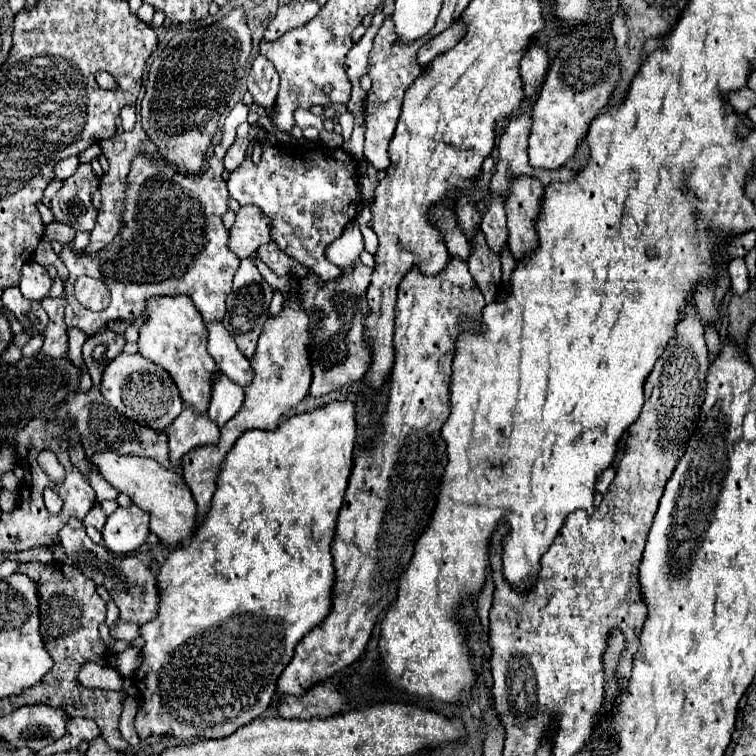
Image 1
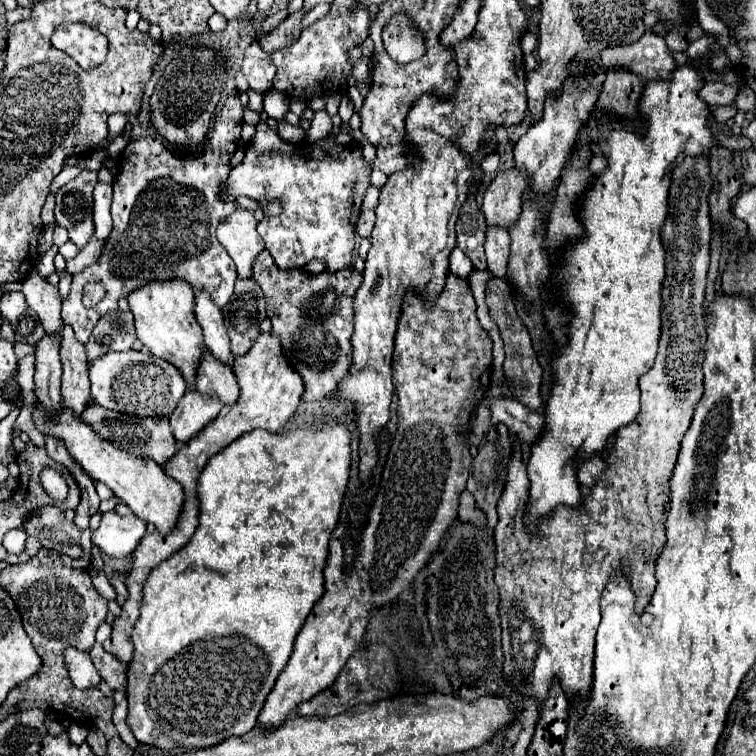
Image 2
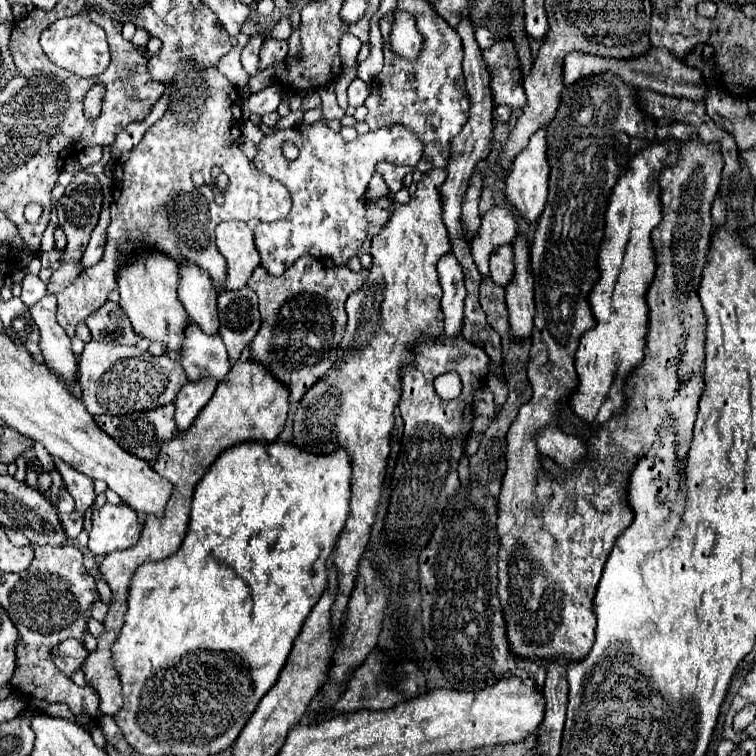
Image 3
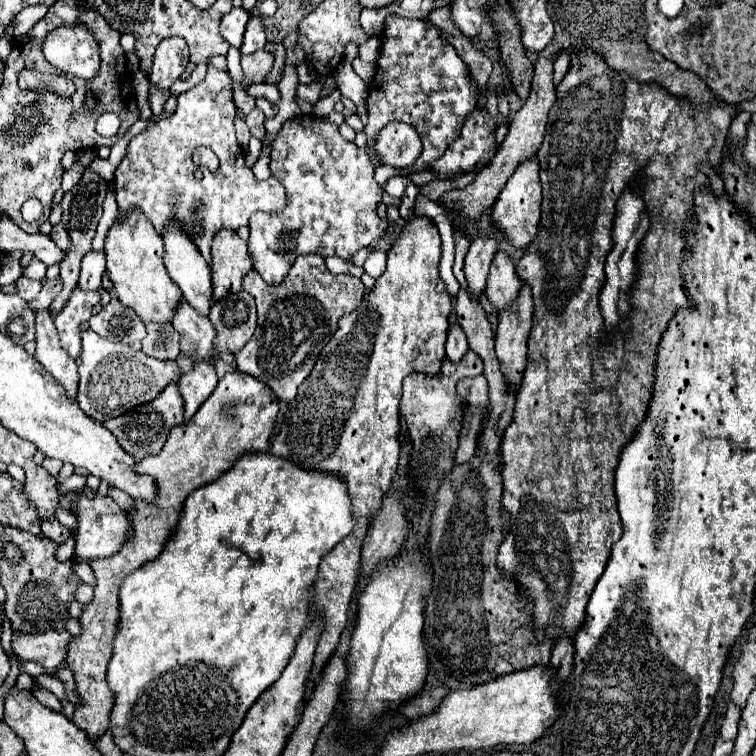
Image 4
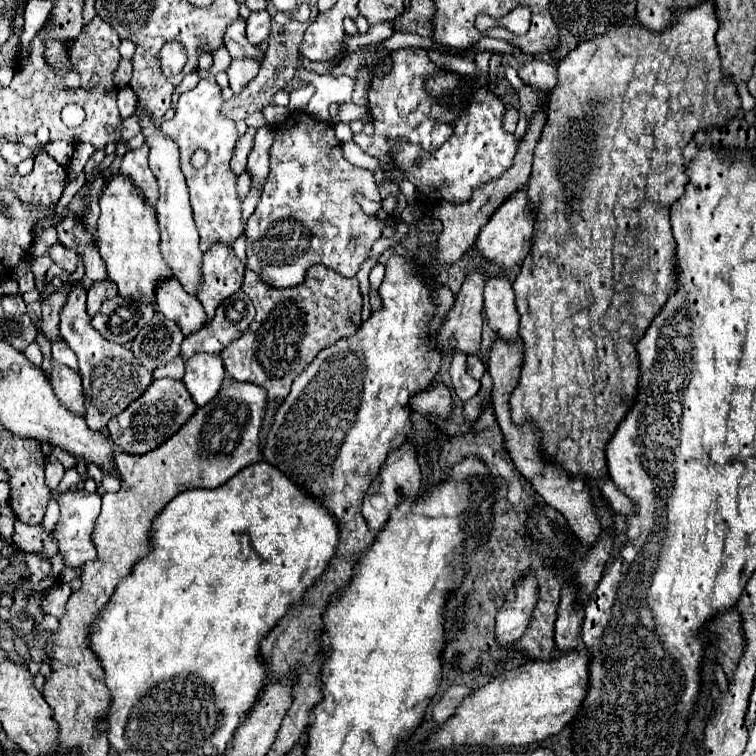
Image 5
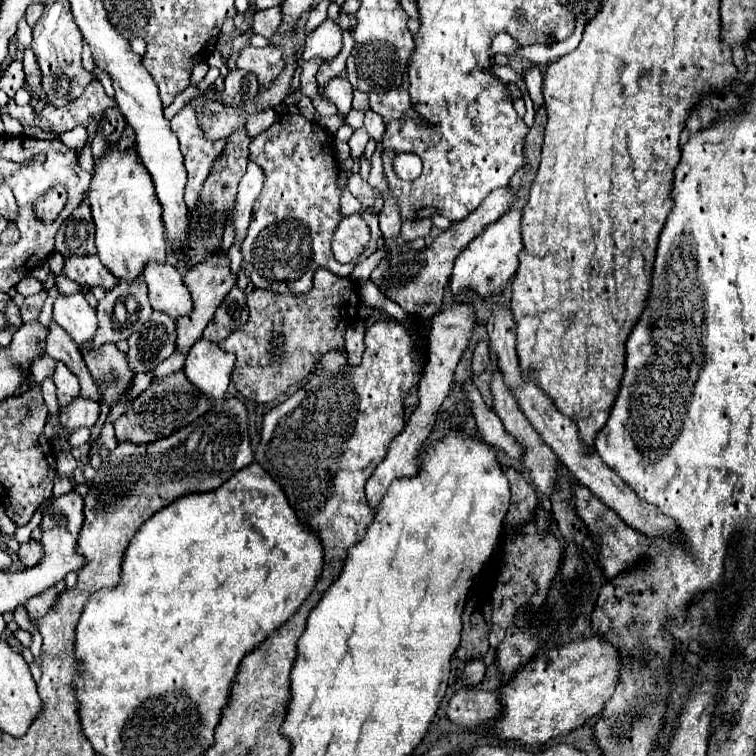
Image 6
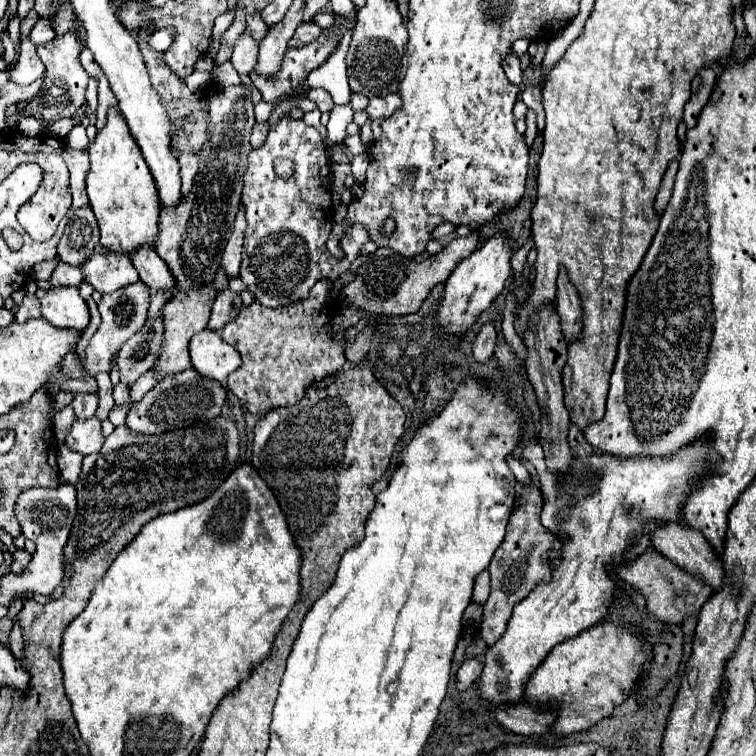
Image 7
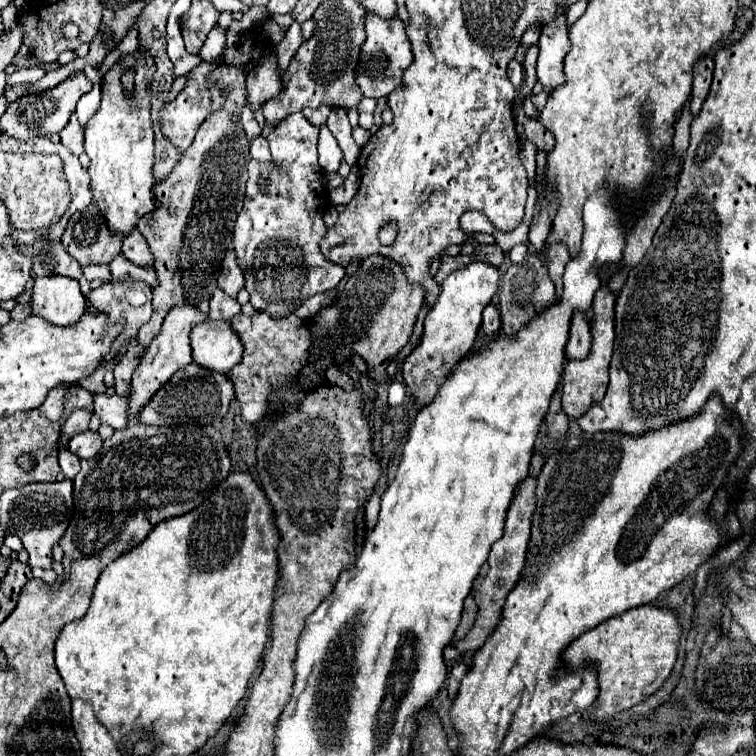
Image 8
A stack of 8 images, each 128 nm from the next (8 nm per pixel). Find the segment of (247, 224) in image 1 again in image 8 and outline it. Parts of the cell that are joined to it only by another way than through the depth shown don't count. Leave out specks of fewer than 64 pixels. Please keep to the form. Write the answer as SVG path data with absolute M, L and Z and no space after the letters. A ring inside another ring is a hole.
M174 306L166 318L164 318L164 324L158 332L158 336L148 344L148 350L144 354L144 360L140 362L140 368L136 370L136 376L132 376L132 394L130 394L130 420L134 420L140 412L140 408L154 396L154 392L164 386L170 376L176 372L176 370L182 370L186 368L188 364L192 364L192 350L190 350L190 330L196 326L196 324L202 324L208 316L194 308L194 306Z

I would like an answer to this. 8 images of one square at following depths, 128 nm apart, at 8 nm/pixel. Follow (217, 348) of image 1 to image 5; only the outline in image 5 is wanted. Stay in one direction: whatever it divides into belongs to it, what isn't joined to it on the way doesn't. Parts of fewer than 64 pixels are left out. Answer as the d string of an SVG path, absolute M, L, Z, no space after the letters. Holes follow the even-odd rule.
M138 102L136 112L140 114L140 126L142 132L146 136L146 142L150 144L150 168L154 172L154 176L158 178L160 184L160 198L156 204L156 212L158 212L158 226L160 226L160 250L162 256L166 260L166 264L170 266L172 274L176 276L176 280L182 284L182 288L190 294L190 296L198 296L200 292L200 280L202 280L202 252L198 248L198 232L194 226L194 218L192 218L192 210L190 210L190 202L188 202L188 186L184 182L184 174L180 170L178 164L178 148L172 140L168 140L168 136L160 136L160 130L152 124L148 112L144 110L144 106Z

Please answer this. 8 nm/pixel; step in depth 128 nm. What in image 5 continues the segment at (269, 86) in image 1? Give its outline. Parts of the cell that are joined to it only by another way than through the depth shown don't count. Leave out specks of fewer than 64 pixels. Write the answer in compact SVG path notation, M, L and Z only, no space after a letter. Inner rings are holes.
M266 10L262 12L252 12L248 16L248 22L246 22L246 36L248 36L248 42L258 46L260 42L264 42L270 34L270 14Z

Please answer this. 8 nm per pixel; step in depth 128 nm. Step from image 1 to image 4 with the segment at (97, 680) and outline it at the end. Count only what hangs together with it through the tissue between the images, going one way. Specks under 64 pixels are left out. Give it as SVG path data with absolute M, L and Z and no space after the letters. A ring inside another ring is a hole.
M44 632L36 636L20 636L20 640L12 640L12 648L22 660L38 662L44 668L58 668L66 664L70 640L70 632Z

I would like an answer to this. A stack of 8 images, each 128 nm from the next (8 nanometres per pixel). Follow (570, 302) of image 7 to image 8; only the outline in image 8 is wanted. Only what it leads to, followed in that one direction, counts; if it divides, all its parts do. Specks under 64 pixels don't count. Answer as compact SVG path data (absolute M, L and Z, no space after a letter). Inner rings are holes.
M550 246L548 252L546 252L546 262L548 262L548 272L550 272L550 278L552 282L556 284L556 290L560 294L562 290L562 274L564 274L564 268L566 264L570 262L570 254L568 250L564 250L564 246ZM574 312L570 322L568 342L566 342L566 358L584 358L590 352L590 346L592 346L592 336L590 336L586 314Z

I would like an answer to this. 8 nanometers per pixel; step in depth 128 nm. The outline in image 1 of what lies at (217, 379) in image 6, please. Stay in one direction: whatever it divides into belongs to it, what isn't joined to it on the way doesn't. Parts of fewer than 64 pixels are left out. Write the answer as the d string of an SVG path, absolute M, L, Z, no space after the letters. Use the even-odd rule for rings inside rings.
M184 408L182 414L168 426L168 446L170 446L170 462L180 472L182 458L208 444L218 444L220 430L206 414L196 414L192 408Z

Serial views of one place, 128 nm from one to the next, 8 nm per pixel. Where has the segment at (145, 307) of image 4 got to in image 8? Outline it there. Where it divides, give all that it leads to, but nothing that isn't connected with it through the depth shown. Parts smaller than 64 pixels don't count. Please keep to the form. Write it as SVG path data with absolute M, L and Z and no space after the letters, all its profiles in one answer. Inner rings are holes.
M140 52L132 54L128 64L136 64L136 100L124 100L120 88L120 66L114 64L114 68L104 76L102 102L96 116L88 120L84 140L84 150L90 156L90 192L110 232L120 236L130 234L144 214L154 212L152 188L156 184L152 174L154 130L150 124L148 100L148 72L152 72L152 64L144 64Z

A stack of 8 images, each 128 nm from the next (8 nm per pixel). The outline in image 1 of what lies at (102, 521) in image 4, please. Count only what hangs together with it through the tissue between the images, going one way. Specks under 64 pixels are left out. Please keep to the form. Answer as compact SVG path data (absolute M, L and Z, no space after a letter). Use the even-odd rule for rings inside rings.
M138 506L118 508L112 516L108 516L108 522L102 530L104 546L118 554L130 554L138 550L142 544L146 544L150 534L150 514L140 512Z

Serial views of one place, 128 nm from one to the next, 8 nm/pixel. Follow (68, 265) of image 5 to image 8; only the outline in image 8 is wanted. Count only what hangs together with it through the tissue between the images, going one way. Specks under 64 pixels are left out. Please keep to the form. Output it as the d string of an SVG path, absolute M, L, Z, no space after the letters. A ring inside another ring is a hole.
M118 254L110 264L110 282L126 282L126 280L142 280L150 286L156 286L154 268L136 268L128 258Z

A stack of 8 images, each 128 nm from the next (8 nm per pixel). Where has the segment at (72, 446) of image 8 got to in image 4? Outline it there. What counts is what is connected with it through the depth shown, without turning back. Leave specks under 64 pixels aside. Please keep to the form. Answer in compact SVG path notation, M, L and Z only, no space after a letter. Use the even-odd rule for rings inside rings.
M52 310L36 312L36 360L66 388L70 398L76 398L78 392L78 366L76 360L60 346L60 336L54 326Z

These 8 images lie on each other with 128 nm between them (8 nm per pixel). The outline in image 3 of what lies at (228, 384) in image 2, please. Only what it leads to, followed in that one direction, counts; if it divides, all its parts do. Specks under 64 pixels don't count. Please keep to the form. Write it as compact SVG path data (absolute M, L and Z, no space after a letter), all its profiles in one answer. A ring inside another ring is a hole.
M190 322L186 328L180 364L184 366L190 382L198 382L202 378L214 378L216 382L224 382L226 374L230 372L230 358L222 338L200 332L194 322Z

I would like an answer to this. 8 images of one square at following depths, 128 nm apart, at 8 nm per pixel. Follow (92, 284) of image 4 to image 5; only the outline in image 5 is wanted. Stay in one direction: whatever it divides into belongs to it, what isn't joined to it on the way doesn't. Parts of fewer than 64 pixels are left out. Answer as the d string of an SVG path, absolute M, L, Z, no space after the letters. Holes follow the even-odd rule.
M76 282L70 290L68 302L60 314L60 334L78 356L86 400L86 424L92 430L104 430L110 418L118 416L124 408L128 408L146 392L146 388L154 382L154 374L152 370L142 366L128 348L108 342L90 326L90 318L86 314L86 292L88 290L80 282Z

